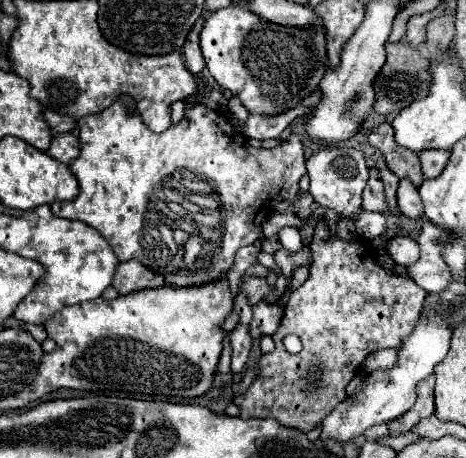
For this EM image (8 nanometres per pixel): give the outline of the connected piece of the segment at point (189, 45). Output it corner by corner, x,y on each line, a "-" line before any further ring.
200,17
200,21
196,21
196,25
192,27
192,31
188,33
188,39
184,43
184,61
186,61
186,67
194,73
194,75
200,75
202,69
206,67
204,65
204,57
200,53
200,41
198,41
198,33
202,31
202,25
204,25
204,19

